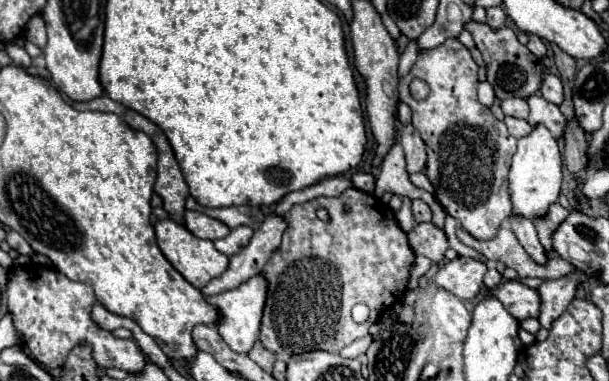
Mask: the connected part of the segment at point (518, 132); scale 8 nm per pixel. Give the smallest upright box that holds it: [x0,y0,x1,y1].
[506,118,532,138]

